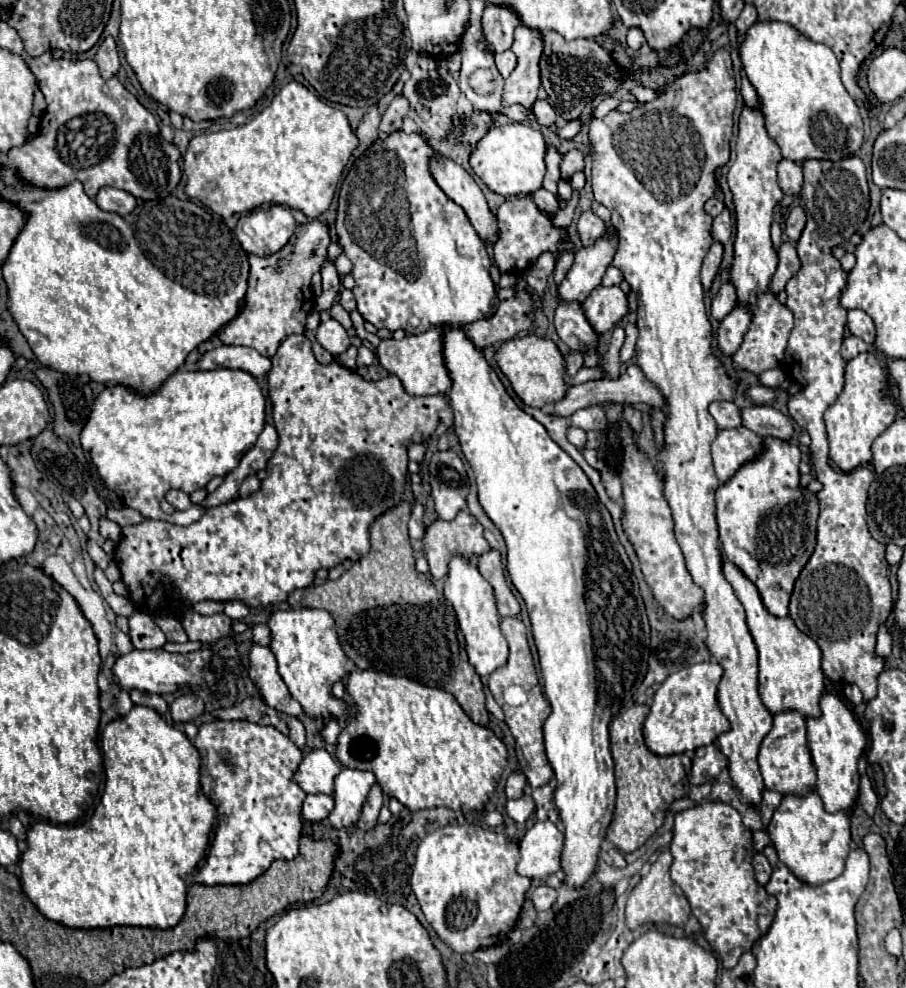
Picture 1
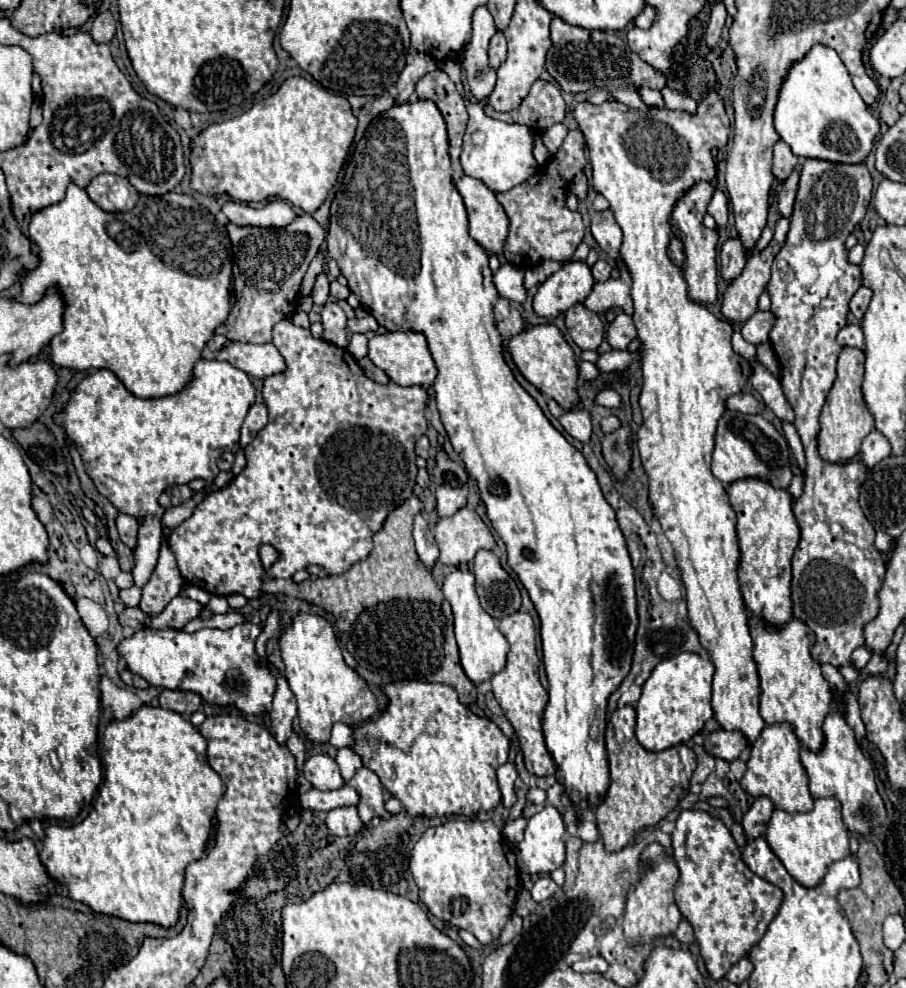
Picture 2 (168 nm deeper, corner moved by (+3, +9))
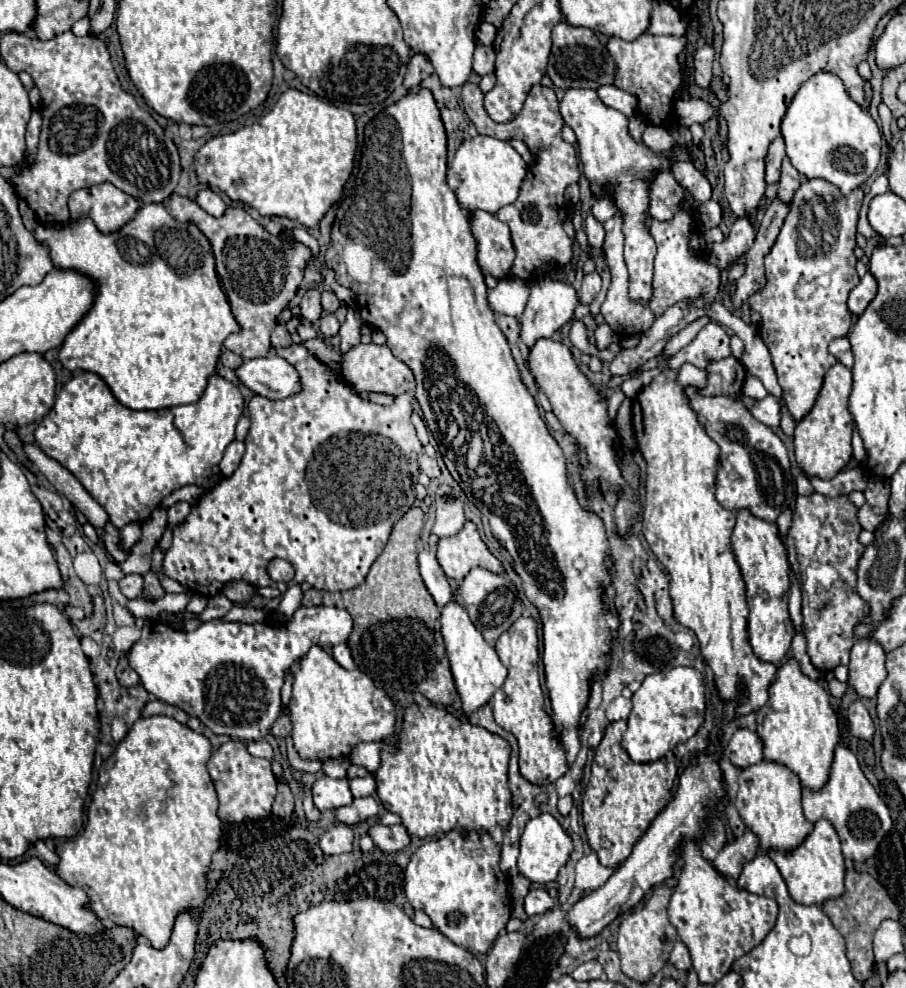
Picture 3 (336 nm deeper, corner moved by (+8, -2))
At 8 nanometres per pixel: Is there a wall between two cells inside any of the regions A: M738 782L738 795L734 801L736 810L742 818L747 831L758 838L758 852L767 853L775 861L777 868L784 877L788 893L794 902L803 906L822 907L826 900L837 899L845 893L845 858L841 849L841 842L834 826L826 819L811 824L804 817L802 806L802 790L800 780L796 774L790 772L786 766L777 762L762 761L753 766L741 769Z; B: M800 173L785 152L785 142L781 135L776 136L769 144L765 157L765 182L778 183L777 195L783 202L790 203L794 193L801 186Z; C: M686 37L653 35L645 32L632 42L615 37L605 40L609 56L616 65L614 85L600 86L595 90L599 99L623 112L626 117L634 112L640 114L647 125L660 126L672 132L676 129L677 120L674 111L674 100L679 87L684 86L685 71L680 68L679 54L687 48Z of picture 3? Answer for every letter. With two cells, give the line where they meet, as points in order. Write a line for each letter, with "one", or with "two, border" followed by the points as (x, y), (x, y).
A: two, border (813, 824), (813, 827), (804, 839), (790, 851), (782, 852), (772, 849), (766, 852)
B: two, border (786, 154), (780, 164), (778, 182)
C: two, border (612, 85), (619, 87), (625, 93), (630, 93), (636, 99), (635, 111)

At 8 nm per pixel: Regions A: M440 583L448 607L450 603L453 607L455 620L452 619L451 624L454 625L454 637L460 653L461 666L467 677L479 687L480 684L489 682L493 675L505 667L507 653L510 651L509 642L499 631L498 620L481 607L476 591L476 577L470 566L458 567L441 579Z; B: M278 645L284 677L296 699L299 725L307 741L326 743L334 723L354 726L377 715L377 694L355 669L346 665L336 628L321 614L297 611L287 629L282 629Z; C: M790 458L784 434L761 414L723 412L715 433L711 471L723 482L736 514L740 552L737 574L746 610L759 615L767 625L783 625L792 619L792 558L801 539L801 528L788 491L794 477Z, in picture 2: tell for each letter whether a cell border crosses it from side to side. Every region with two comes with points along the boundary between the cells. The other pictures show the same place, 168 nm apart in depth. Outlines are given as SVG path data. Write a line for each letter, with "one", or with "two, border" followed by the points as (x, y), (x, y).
A: one
B: one
C: two, border (725, 486), (737, 478), (761, 476), (778, 487), (787, 488)

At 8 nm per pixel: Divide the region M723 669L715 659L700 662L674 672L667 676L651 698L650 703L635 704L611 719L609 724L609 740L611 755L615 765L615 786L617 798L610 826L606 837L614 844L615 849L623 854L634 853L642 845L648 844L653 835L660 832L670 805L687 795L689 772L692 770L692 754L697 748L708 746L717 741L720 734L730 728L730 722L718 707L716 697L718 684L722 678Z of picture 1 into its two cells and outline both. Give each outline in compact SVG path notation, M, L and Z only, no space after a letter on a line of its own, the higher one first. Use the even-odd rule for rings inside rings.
M711 658L667 676L651 698L650 711L643 722L643 738L650 752L658 756L692 755L697 748L715 743L718 736L730 728L716 697L722 673L722 666Z
M630 704L632 708L623 710L611 719L609 740L611 755L615 765L615 786L617 798L606 837L615 849L623 854L634 853L642 845L648 844L653 835L660 832L670 805L687 795L689 772L692 770L690 754L658 756L648 750L643 738L643 722L650 711L649 704Z

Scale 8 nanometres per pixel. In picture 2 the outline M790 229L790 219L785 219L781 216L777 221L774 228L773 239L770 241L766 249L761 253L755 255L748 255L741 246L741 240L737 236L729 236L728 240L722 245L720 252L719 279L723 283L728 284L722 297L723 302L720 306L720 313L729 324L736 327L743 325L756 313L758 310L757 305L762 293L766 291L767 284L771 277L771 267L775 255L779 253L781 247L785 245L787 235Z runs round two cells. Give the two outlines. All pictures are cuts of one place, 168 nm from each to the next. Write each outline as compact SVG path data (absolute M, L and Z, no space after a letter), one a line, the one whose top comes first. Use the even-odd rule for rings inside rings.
M781 216L776 221L773 239L766 249L763 249L759 254L749 255L747 264L745 264L741 275L732 281L732 283L728 283L728 287L724 291L725 294L722 297L723 302L720 306L720 313L723 314L726 321L732 324L732 326L736 327L737 325L745 324L758 310L757 305L759 298L762 293L766 291L767 284L769 284L773 260L775 260L775 255L779 253L781 247L785 245L789 229L790 219L785 219L785 217Z
M729 236L720 252L719 279L726 284L732 283L743 272L748 256L741 240L737 236Z

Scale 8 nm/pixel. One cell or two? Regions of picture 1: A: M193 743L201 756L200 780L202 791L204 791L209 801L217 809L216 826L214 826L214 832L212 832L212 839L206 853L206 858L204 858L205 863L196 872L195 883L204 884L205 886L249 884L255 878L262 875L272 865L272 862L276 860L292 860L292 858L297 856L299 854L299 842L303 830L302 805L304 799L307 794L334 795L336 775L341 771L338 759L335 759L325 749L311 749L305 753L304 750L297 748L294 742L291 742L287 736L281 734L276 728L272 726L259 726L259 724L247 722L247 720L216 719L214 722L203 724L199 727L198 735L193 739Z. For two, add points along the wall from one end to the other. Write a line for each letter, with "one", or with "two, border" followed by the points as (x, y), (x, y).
A: two, border (305, 753), (300, 759), (292, 779), (306, 794)

